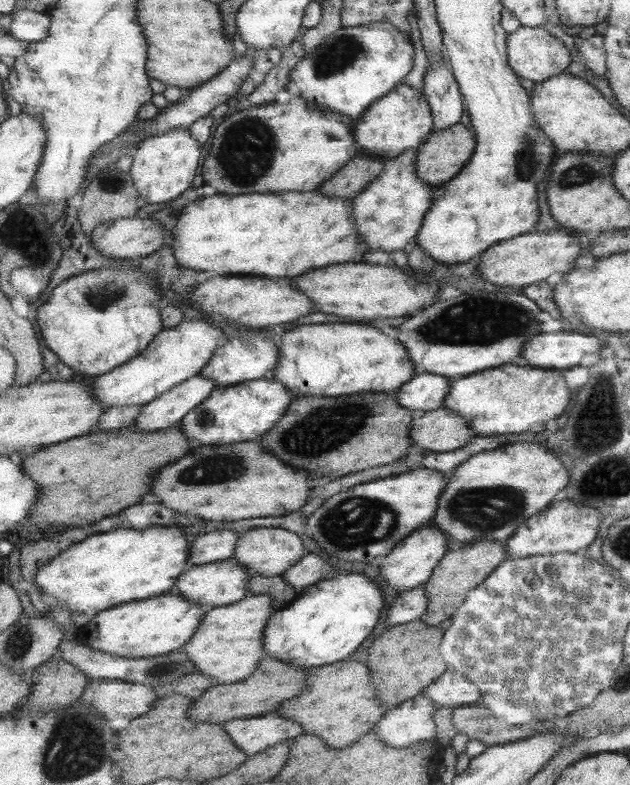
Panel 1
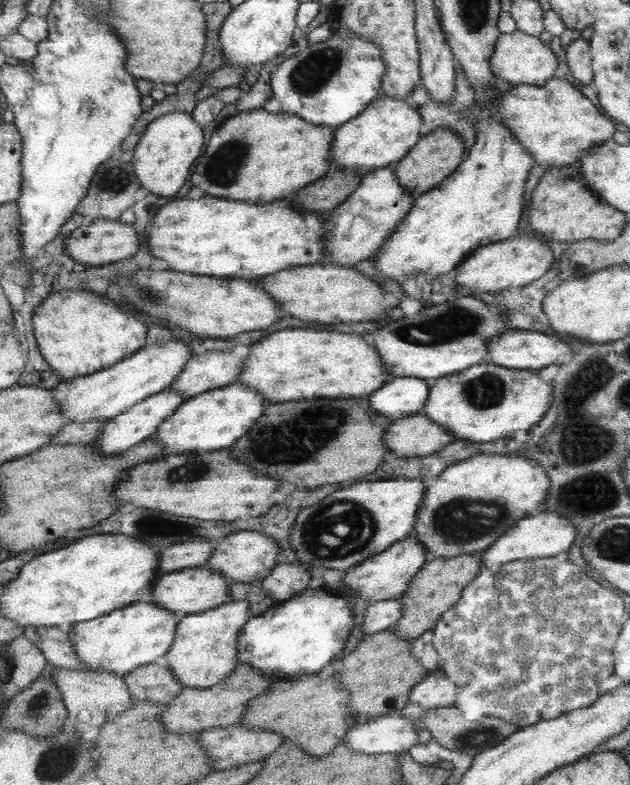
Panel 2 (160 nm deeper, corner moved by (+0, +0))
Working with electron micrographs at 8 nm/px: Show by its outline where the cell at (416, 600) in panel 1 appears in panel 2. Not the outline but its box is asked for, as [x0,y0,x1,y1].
[363,599,403,636]

